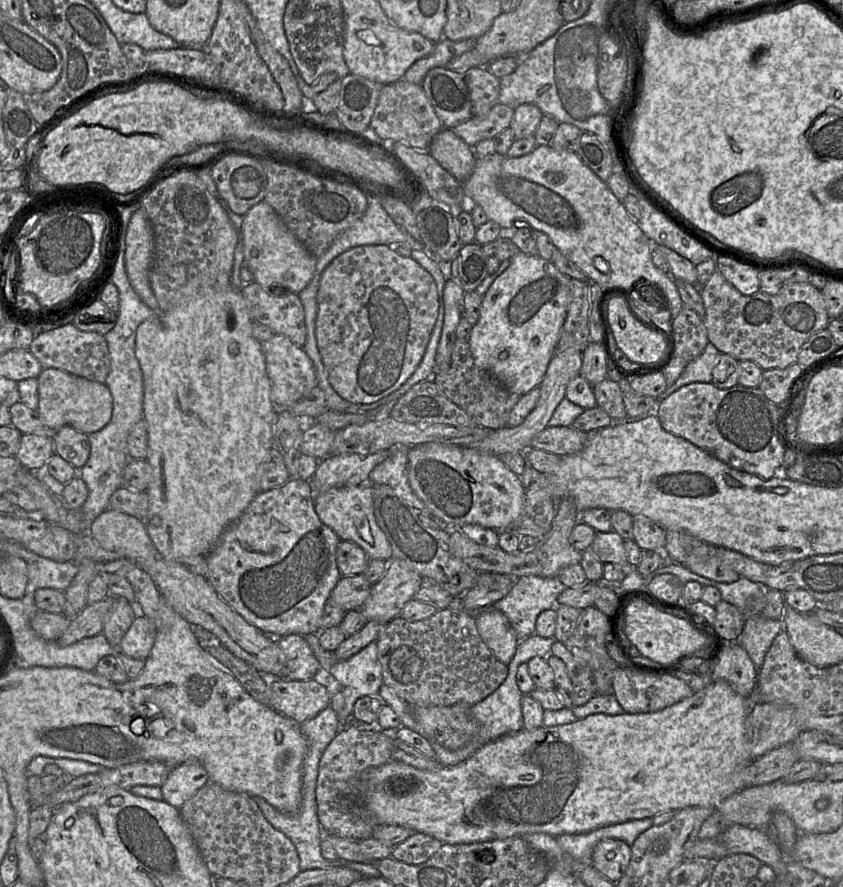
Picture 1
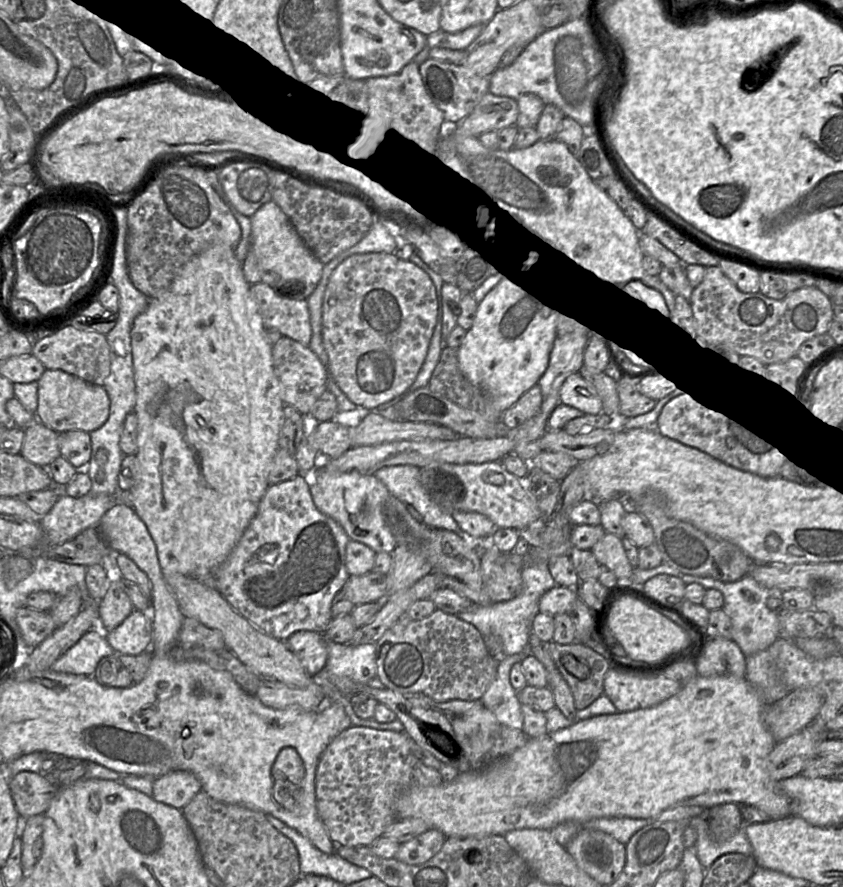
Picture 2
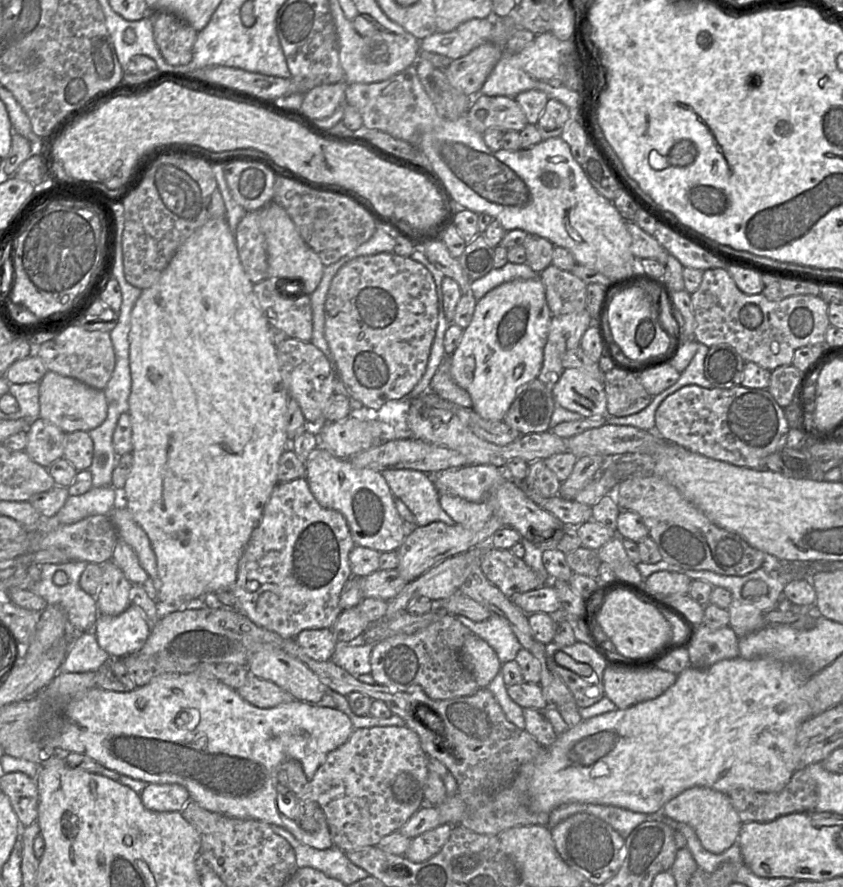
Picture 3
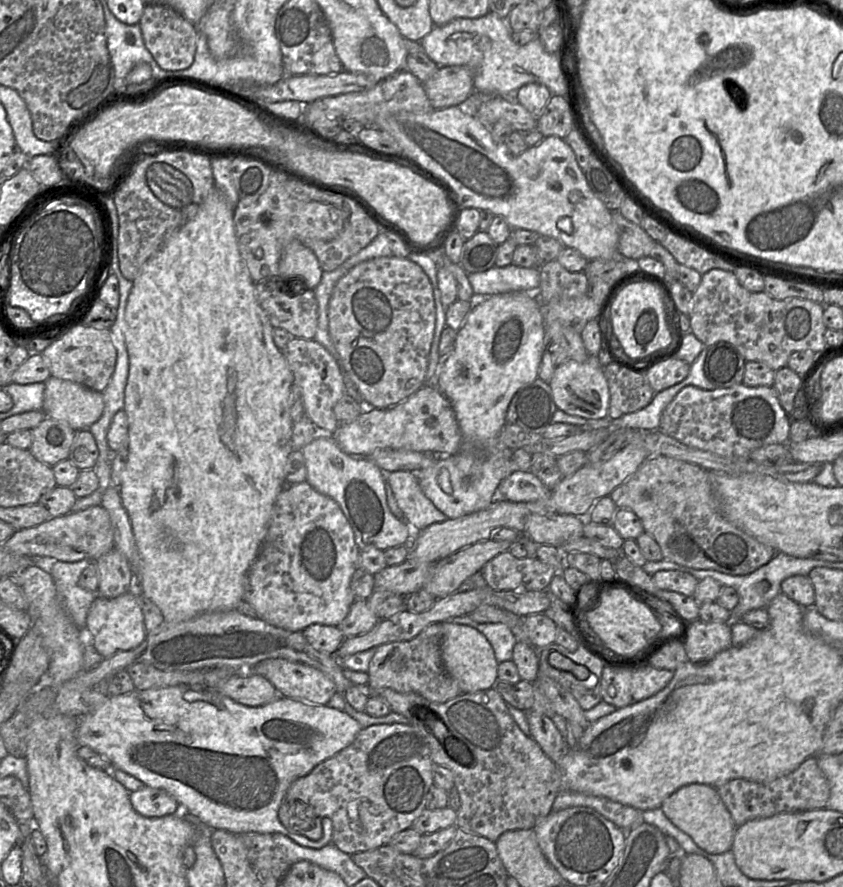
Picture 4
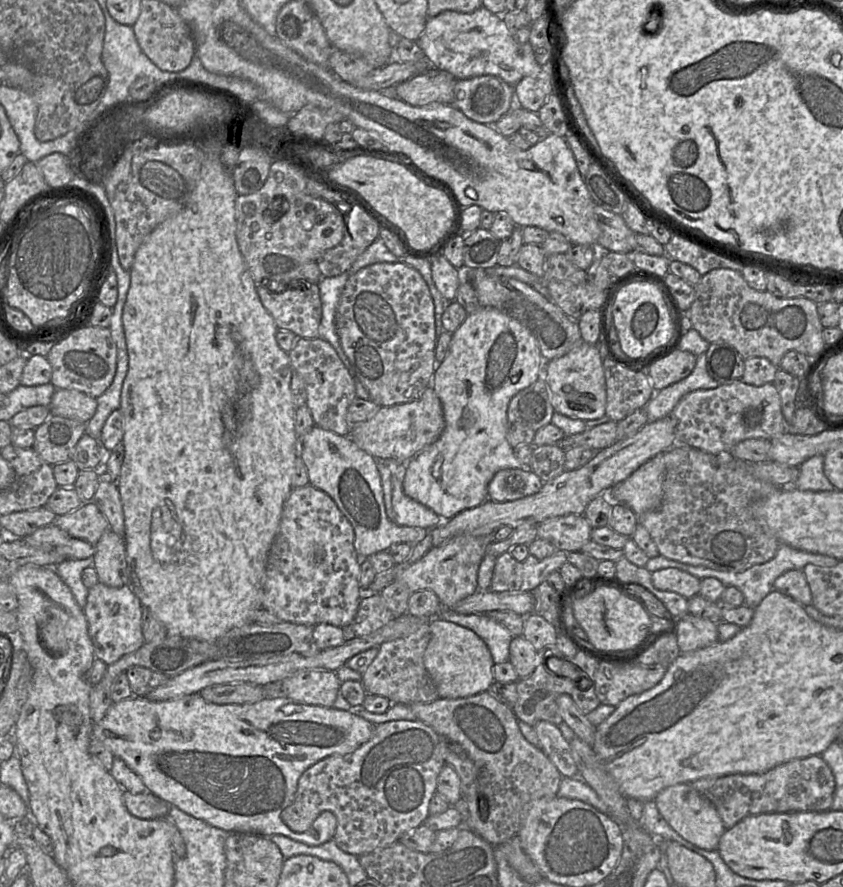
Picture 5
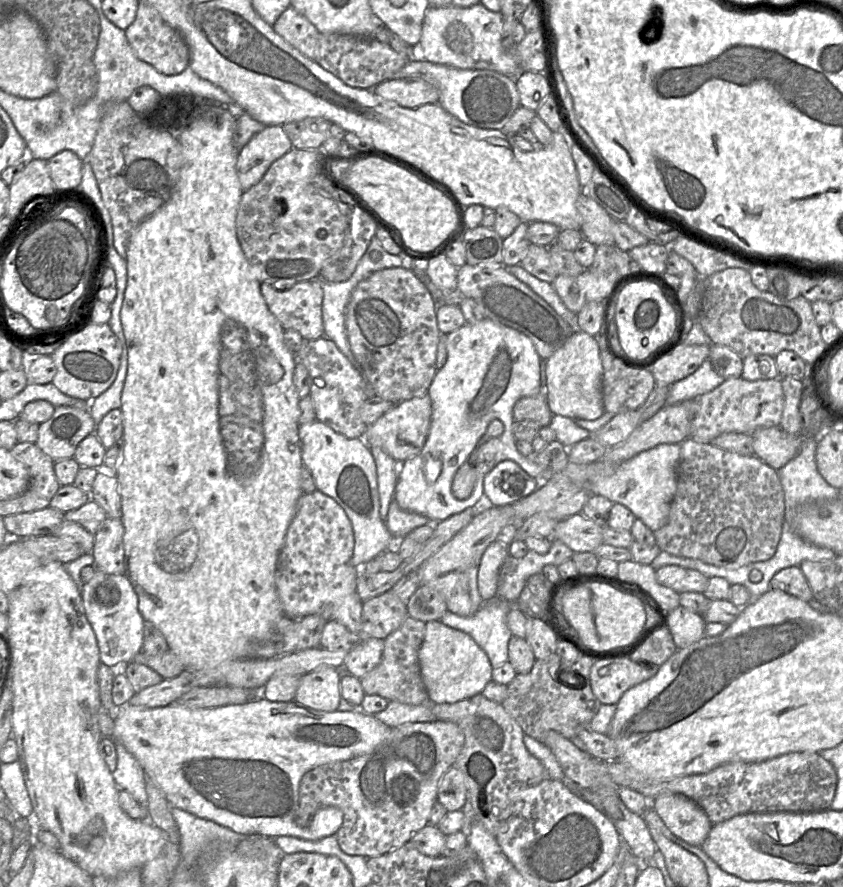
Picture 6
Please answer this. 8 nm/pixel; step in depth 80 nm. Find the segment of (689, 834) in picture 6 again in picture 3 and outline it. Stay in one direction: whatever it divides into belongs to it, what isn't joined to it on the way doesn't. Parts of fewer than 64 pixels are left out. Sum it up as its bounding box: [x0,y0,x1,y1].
[661,787,742,854]

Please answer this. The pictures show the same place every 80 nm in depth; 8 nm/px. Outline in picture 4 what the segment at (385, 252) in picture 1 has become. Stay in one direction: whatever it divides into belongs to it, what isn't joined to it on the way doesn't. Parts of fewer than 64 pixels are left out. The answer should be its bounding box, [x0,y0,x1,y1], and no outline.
[328,256,436,409]

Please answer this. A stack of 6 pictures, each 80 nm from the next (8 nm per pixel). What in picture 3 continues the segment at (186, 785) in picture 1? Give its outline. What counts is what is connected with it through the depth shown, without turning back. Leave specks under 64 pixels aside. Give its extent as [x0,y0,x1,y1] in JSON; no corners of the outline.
[140,783,190,812]

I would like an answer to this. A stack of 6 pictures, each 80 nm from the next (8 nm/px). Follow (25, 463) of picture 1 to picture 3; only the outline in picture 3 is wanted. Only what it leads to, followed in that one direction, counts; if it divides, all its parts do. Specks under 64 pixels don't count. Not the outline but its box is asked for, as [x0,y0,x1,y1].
[24,417,66,468]

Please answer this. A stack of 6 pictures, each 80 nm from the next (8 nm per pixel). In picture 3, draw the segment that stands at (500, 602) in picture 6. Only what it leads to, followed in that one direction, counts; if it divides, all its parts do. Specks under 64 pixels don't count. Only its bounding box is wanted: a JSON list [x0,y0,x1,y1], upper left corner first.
[454,614,522,664]

